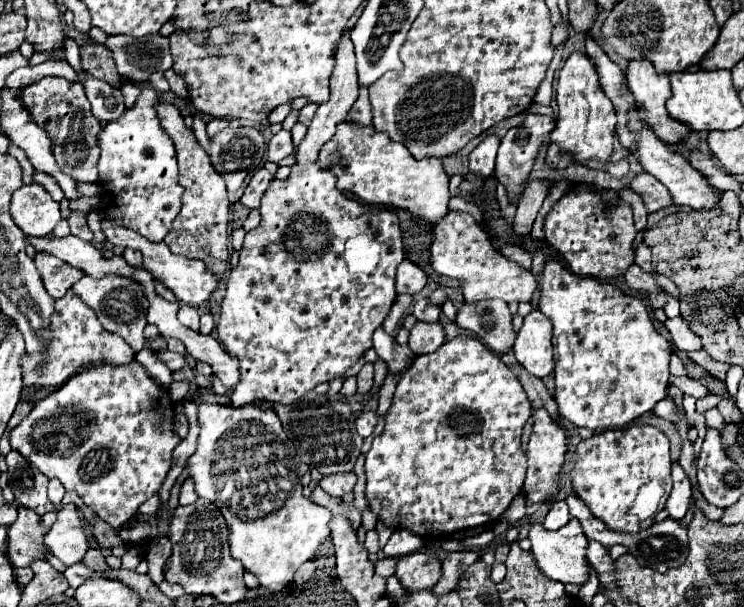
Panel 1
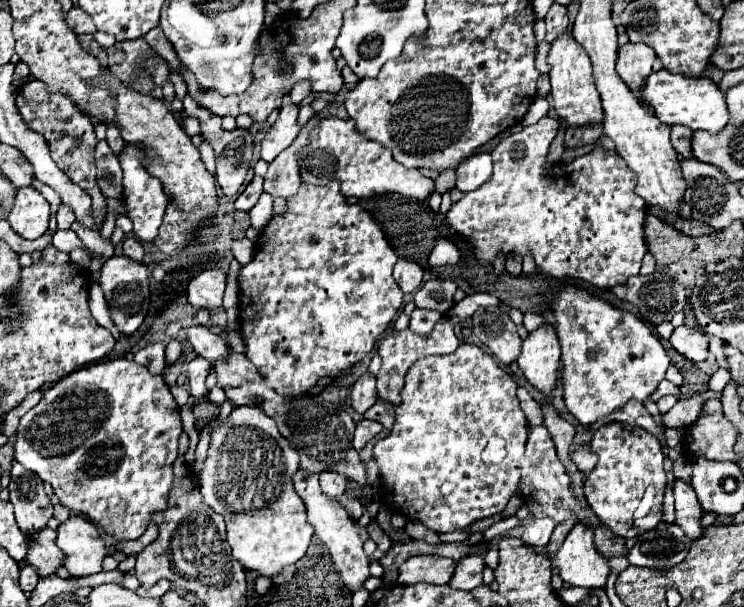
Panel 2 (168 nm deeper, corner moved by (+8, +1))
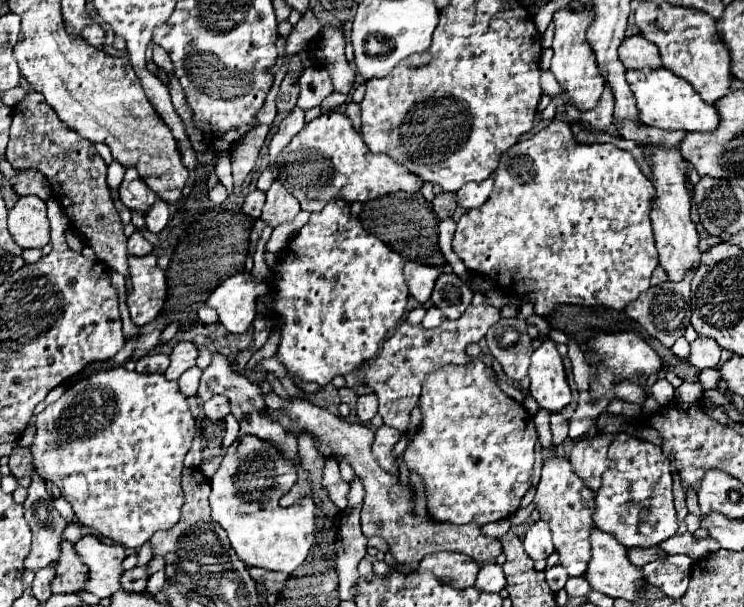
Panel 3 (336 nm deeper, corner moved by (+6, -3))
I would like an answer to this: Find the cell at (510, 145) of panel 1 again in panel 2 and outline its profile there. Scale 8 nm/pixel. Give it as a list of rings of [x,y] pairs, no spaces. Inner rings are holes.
[[[546,116],[540,122],[526,126],[522,132],[504,138],[492,152],[492,178],[482,188],[460,198],[446,214],[446,224],[466,240],[470,252],[478,260],[492,262],[498,254],[530,254],[538,272],[550,278],[572,278],[584,280],[598,288],[614,288],[616,284],[628,282],[630,276],[640,274],[642,258],[648,252],[644,240],[646,202],[636,196],[636,176],[632,170],[628,170],[626,162],[620,158],[620,154],[616,154],[616,150],[596,148],[594,152],[588,152],[570,164],[546,168],[548,146],[556,138],[558,128],[560,120]]]

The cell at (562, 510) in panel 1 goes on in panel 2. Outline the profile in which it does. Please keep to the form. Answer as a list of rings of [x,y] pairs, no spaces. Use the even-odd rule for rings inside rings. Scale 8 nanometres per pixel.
[[[540,518],[540,520],[532,520],[522,534],[522,540],[526,546],[546,546],[550,542],[550,534],[554,530],[554,522],[552,518]]]

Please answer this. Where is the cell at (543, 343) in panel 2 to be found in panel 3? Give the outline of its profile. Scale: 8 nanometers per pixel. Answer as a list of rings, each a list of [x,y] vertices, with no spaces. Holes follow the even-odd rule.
[[[546,338],[540,344],[540,348],[534,350],[528,376],[530,376],[530,394],[536,398],[540,408],[558,412],[570,402],[570,386],[566,380],[564,364],[558,354],[556,342]]]

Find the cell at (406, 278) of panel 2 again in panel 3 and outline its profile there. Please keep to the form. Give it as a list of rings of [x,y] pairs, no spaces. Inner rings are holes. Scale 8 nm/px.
[[[406,262],[404,266],[404,278],[408,284],[410,294],[418,300],[418,302],[426,302],[432,294],[434,282],[438,278],[438,270],[426,264],[418,264],[418,262]]]

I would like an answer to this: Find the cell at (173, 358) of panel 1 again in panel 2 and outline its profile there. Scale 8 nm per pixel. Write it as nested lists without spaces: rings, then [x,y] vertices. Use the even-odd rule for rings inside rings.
[[[148,344],[146,348],[142,348],[134,354],[134,362],[146,366],[152,374],[162,374],[162,370],[166,366],[164,344]]]

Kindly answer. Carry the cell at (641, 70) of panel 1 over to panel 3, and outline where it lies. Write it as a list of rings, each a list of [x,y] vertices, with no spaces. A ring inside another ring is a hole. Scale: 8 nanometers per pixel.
[[[640,34],[632,38],[624,38],[624,42],[618,48],[618,54],[626,70],[644,70],[644,68],[656,70],[662,66],[658,48]]]

